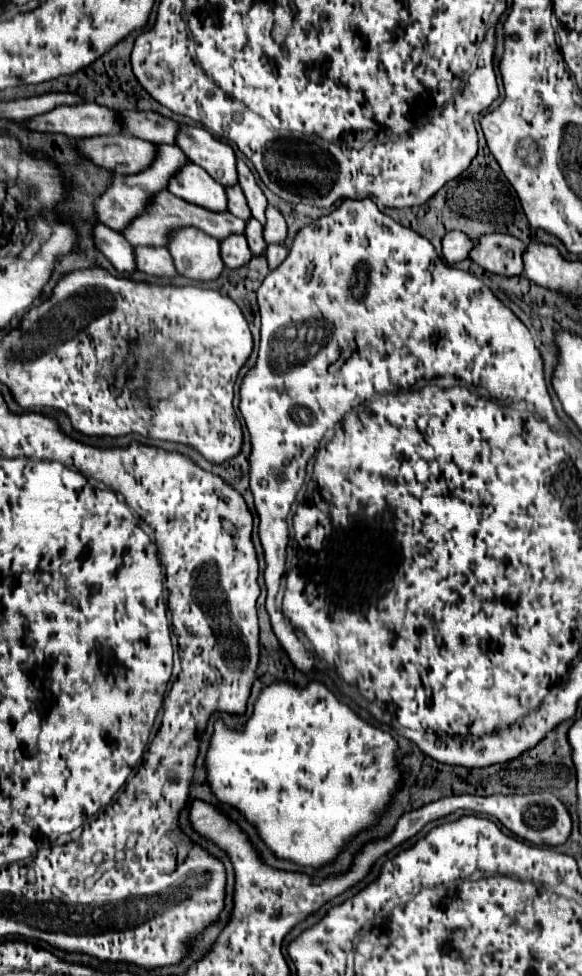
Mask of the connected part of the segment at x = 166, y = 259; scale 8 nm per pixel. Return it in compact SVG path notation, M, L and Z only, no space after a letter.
M138 246L134 248L136 266L146 274L154 276L174 276L176 268L166 248L162 246Z

